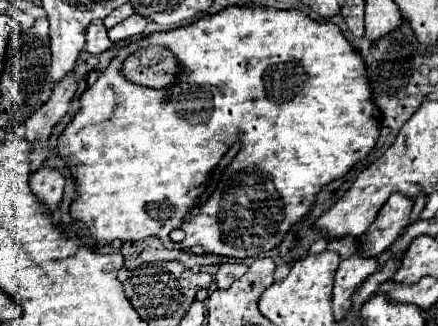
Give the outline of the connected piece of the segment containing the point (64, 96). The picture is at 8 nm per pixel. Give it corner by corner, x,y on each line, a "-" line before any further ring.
72,71
62,81
56,83
50,101
26,121
26,125
24,125
26,127
26,139
30,139
30,143
34,145
34,149
30,153
32,171
42,167
42,163
48,159
50,133
52,133
54,125
58,125
60,119
68,113
70,101
76,93
76,87
78,87
78,79

